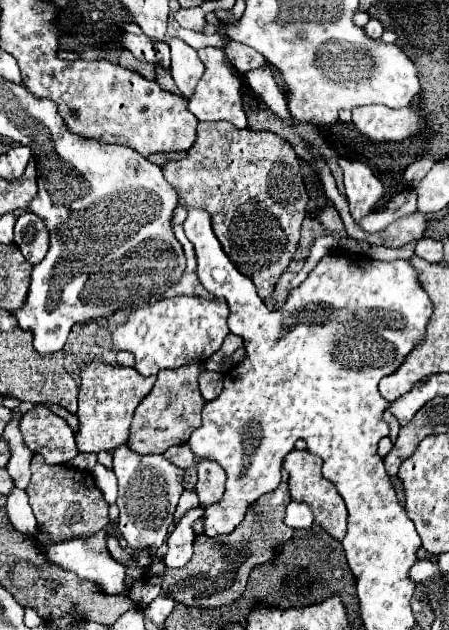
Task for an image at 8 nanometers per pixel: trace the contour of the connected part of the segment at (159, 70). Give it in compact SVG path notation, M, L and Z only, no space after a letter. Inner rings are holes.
M156 67L156 83L158 83L162 89L166 89L166 91L178 93L178 87L176 87L176 83L174 83L170 71L164 69L164 67Z

